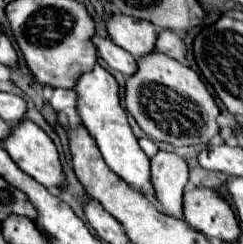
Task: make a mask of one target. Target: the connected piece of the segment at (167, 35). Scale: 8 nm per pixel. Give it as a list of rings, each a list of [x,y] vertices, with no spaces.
[[[161,29],[159,35],[157,35],[155,51],[165,53],[165,55],[169,55],[173,59],[185,59],[185,45],[183,45],[183,39],[181,39],[181,35],[177,31]]]

